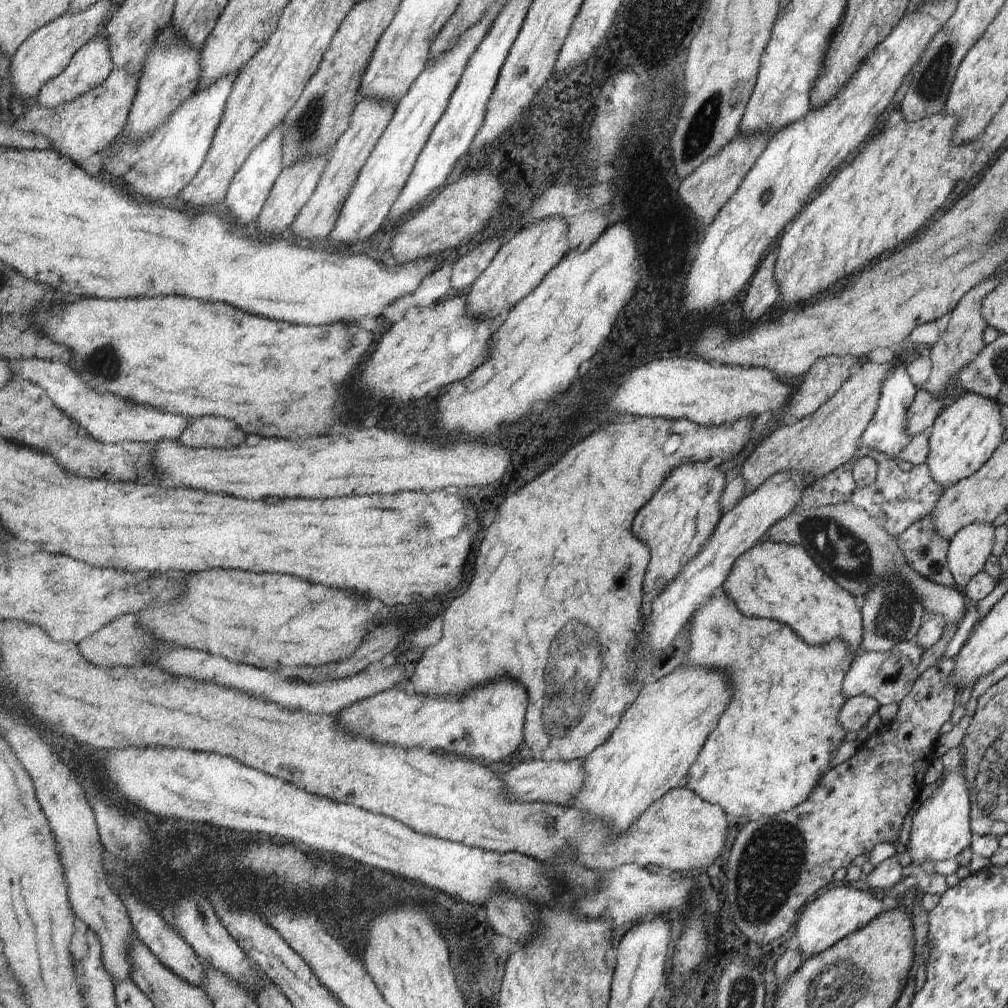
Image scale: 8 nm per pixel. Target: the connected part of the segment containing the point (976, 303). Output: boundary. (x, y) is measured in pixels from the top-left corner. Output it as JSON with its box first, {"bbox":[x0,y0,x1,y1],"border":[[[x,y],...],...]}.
{"bbox":[920,274,1001,395],"border":[[[1001,274],[991,275],[989,278],[982,280],[979,284],[976,284],[971,290],[968,290],[955,305],[952,310],[949,322],[946,324],[945,332],[932,347],[930,347],[930,361],[931,361],[931,374],[927,379],[927,382],[920,387],[925,389],[932,395],[942,395],[944,393],[945,383],[948,378],[957,372],[960,368],[963,368],[966,364],[969,364],[970,360],[973,360],[974,356],[984,347],[982,339],[983,329],[987,326],[983,320],[981,314],[981,301],[985,295],[988,295],[993,291],[1000,282]]]}

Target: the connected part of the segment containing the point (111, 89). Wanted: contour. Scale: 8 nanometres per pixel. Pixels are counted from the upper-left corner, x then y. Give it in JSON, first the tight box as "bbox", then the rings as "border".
{"bbox":[10,69,143,164],"border":[[[113,69],[113,72],[103,84],[89,91],[80,99],[75,99],[72,103],[65,103],[54,109],[31,105],[29,107],[33,108],[31,112],[27,110],[25,116],[21,116],[15,124],[10,125],[17,126],[17,129],[25,130],[25,132],[43,136],[50,142],[51,148],[47,148],[47,150],[58,152],[61,156],[81,164],[89,156],[109,149],[121,136],[129,111],[135,104],[143,75],[135,76],[126,69]]]}

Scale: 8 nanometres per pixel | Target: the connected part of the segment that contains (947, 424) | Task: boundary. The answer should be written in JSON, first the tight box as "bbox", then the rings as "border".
{"bbox":[925,391,1004,488],"border":[[[965,391],[938,412],[930,428],[925,462],[937,484],[945,488],[972,475],[997,448],[1004,428],[996,404],[983,395]]]}

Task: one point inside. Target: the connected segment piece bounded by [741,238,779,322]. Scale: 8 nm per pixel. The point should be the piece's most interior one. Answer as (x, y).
(759, 297)

